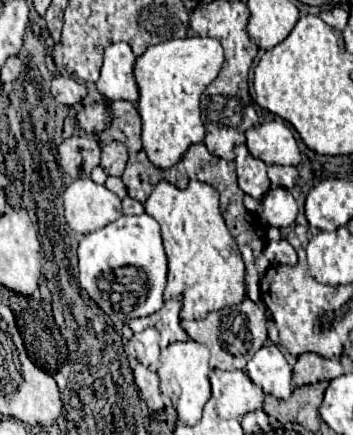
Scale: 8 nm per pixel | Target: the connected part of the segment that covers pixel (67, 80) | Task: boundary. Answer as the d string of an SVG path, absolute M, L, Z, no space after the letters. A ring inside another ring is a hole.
M60 75L52 79L50 91L54 95L54 99L66 107L74 107L74 105L82 105L84 97L88 95L88 89L78 83L76 79L68 77L68 75Z

